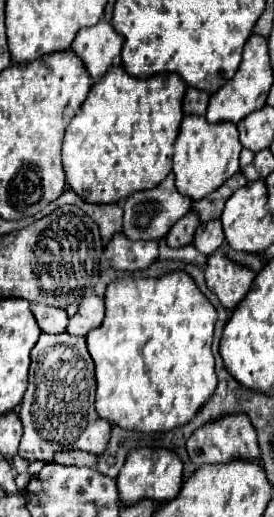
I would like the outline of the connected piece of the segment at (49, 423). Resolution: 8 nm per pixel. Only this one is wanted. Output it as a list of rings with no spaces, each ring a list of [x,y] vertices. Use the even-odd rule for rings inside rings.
[[[41,334],[31,350],[29,386],[21,402],[23,438],[19,456],[27,462],[53,462],[57,452],[85,450],[89,454],[103,454],[109,444],[111,424],[95,412],[95,364],[87,352],[85,338],[65,334]]]

